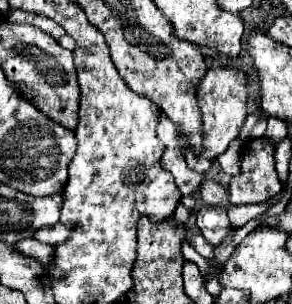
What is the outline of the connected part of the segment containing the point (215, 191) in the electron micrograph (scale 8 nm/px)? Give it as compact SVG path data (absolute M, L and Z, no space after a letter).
M206 179L206 181L200 185L198 197L200 197L200 201L206 203L206 205L226 205L226 201L228 201L226 189L224 189L220 183L210 181L210 179Z

